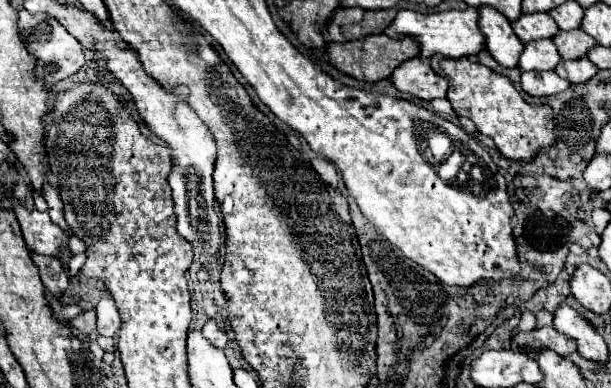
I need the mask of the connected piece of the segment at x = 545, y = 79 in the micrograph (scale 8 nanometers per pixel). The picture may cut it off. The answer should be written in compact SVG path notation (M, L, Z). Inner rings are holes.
M553 70L545 72L523 72L521 86L531 96L549 96L569 88L569 80L557 76Z

